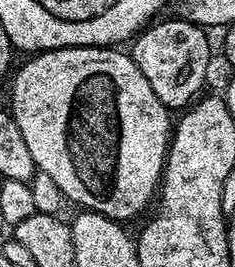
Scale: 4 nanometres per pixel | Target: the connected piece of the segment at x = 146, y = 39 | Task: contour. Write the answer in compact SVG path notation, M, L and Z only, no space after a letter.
M178 16L170 17L164 22L156 21L148 25L130 43L129 53L137 68L141 68L141 76L149 80L149 88L157 92L157 100L161 100L163 106L186 107L200 93L198 90L207 78L207 69L211 66L211 42L207 39L208 31L204 27Z

